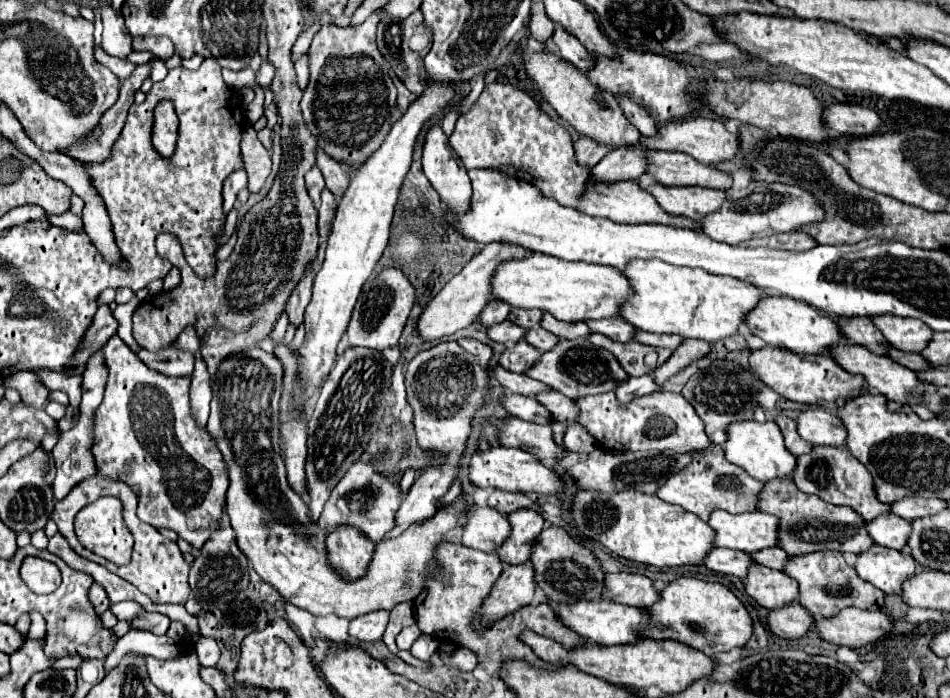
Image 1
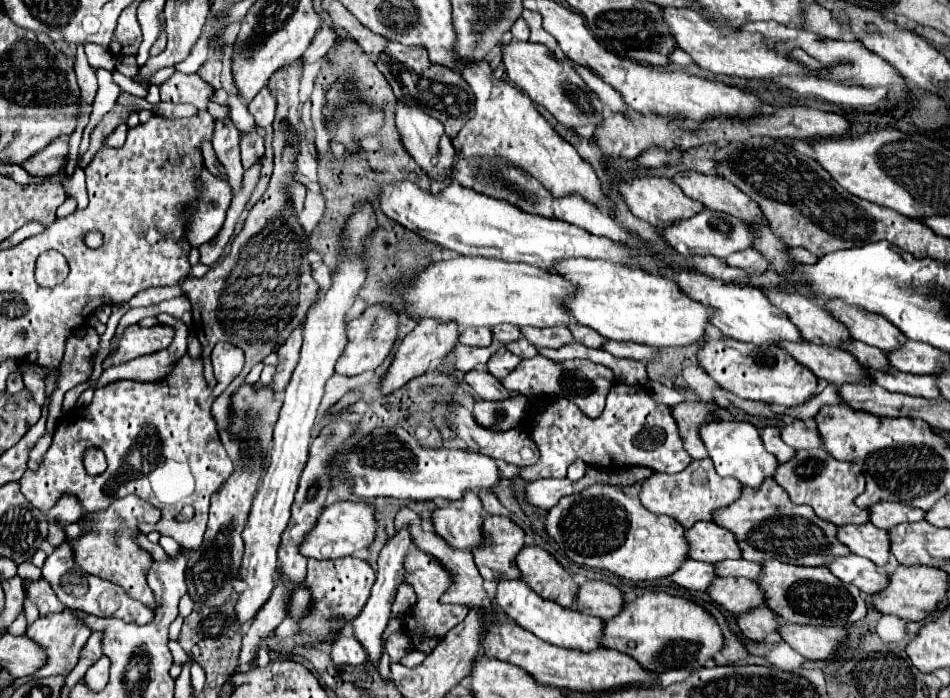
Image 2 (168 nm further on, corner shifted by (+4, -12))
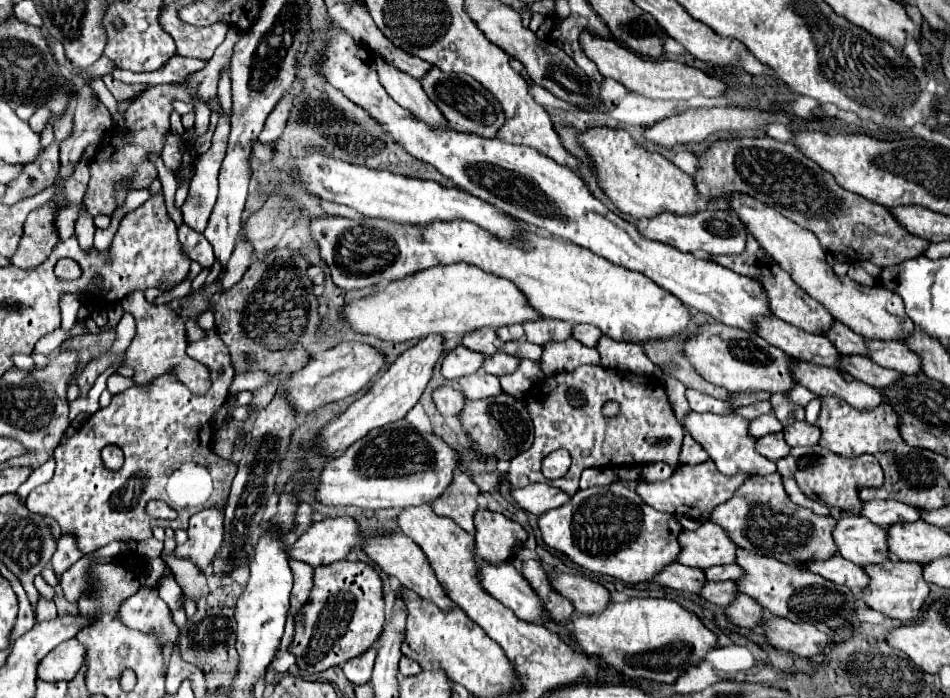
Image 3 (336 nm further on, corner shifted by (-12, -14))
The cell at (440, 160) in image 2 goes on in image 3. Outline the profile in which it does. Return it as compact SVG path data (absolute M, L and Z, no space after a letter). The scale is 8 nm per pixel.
M374 54L374 60L378 64L380 84L400 106L412 110L412 114L420 118L420 122L428 122L428 126L448 126L448 120L444 120L440 110L430 102L430 98L426 98L416 78L386 64L378 54Z

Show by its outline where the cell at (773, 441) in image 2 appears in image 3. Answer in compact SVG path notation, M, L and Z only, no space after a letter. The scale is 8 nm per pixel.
M774 432L774 434L766 434L762 438L758 438L758 452L766 458L770 458L772 462L778 462L780 458L790 454L790 446L784 442L784 434L782 432Z

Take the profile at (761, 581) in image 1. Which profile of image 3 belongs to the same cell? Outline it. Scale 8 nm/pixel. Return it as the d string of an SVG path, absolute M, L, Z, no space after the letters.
M726 580L726 582L706 582L700 596L706 598L708 602L712 604L718 604L718 606L728 606L736 600L736 594L738 594L738 586L736 582L732 580Z

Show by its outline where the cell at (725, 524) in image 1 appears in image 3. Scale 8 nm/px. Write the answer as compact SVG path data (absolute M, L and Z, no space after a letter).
M704 522L698 530L684 530L680 534L680 546L682 546L682 552L678 556L678 562L684 566L696 566L704 570L716 564L732 564L736 560L736 550L738 550L738 546L732 544L732 538L728 536L728 532L714 522Z

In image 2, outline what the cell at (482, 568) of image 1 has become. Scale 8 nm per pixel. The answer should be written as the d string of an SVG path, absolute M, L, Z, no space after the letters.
M410 548L404 558L404 582L412 586L416 594L416 604L408 616L408 624L412 624L412 628L428 628L432 636L444 638L448 630L452 630L456 624L460 624L466 618L468 612L464 612L464 608L440 602L440 596L448 588L448 572L444 572L444 568L440 568L440 564L432 560L432 556L418 552L418 548Z

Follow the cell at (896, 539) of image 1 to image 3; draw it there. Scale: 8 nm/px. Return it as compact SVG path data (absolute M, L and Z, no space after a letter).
M864 516L842 518L834 530L834 542L846 560L860 566L880 564L890 558L888 532Z

